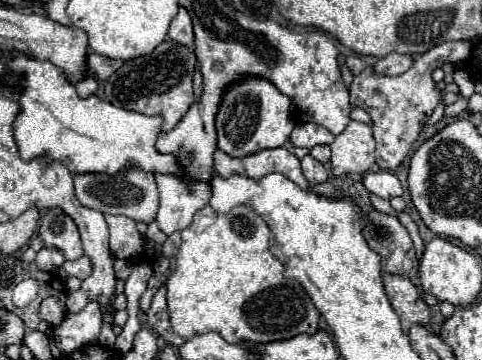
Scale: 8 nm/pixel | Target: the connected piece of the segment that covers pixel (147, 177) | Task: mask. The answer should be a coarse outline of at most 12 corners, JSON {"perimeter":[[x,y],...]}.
{"perimeter":[[72,175],[78,201],[100,213],[152,223],[154,175]]}

